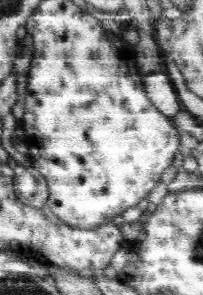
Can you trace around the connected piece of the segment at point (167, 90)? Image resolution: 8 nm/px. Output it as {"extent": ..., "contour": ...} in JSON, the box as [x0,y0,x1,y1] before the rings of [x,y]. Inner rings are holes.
{"extent":[143,72,183,117],"contour":[[[153,72],[143,78],[145,92],[151,98],[151,102],[168,117],[173,117],[183,109],[177,91],[168,73]]]}

